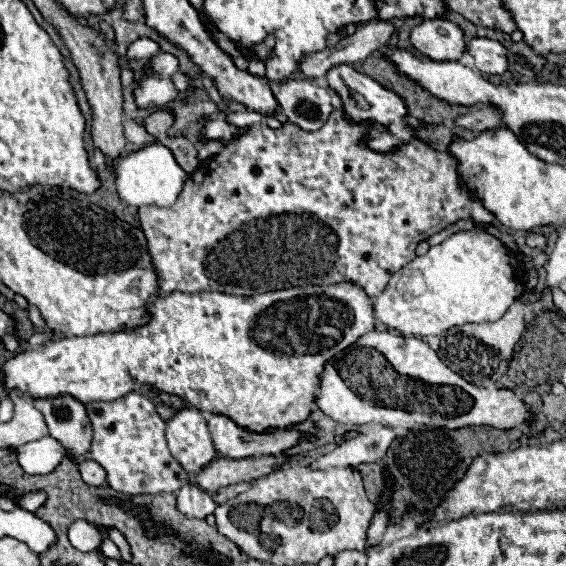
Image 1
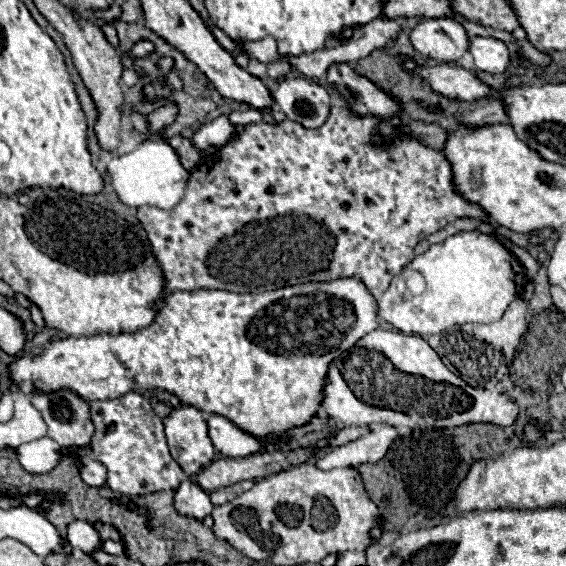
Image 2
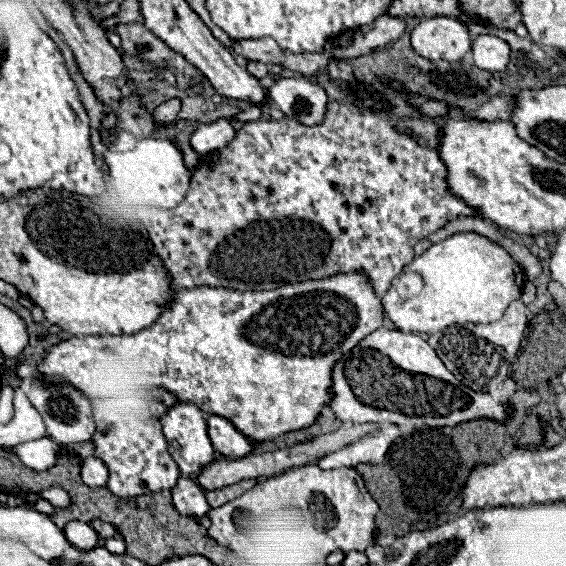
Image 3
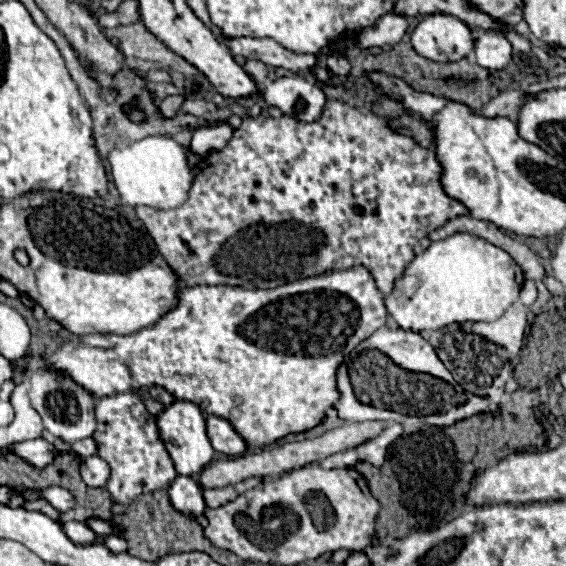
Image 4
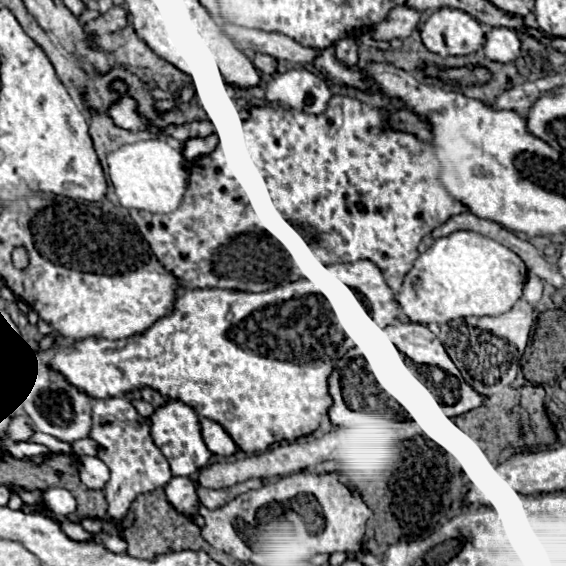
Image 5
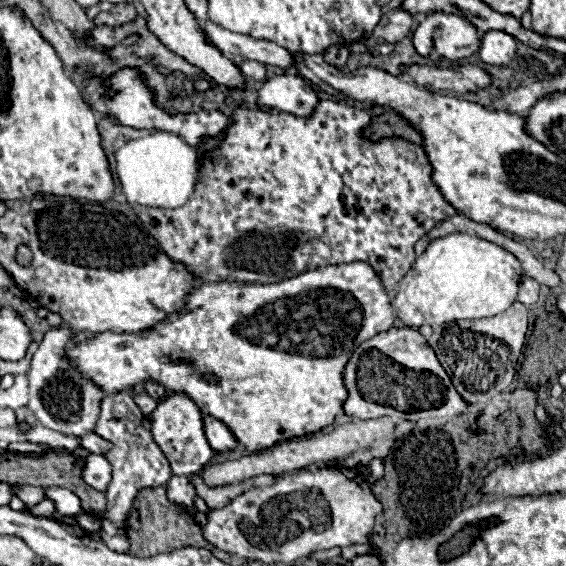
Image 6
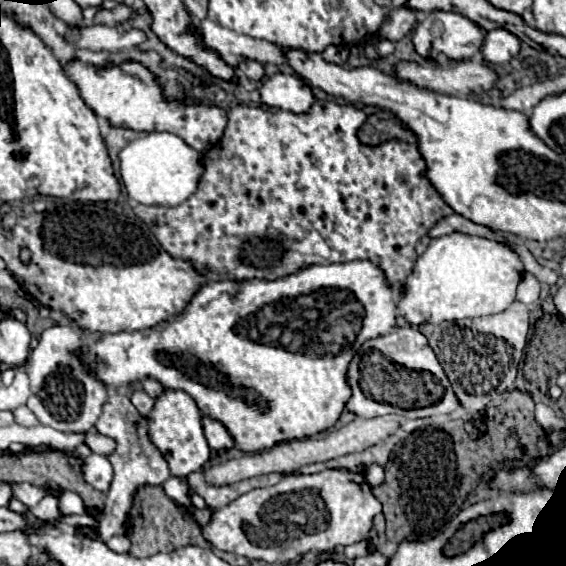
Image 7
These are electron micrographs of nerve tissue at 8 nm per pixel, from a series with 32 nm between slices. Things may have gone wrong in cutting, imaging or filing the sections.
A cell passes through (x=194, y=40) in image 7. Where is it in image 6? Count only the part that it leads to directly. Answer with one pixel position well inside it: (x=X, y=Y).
(x=169, y=19)

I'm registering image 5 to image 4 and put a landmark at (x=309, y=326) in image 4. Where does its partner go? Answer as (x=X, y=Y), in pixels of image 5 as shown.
(x=298, y=332)

